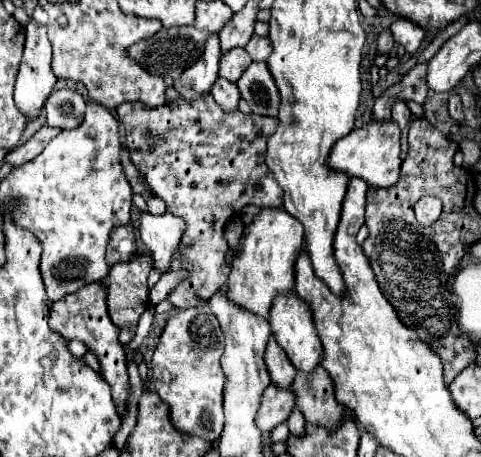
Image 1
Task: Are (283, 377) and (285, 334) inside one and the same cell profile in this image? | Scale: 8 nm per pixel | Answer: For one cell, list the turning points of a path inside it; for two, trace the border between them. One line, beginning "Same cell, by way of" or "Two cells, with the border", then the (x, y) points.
Two cells, with the border (272, 335), (276, 338), (278, 345), (284, 349), (292, 365), (296, 367), (297, 372)

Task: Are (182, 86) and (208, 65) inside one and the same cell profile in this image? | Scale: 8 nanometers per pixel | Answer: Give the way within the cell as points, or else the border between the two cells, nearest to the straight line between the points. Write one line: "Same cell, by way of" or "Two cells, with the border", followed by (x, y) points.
Same cell, by way of (186, 81), (207, 79)

